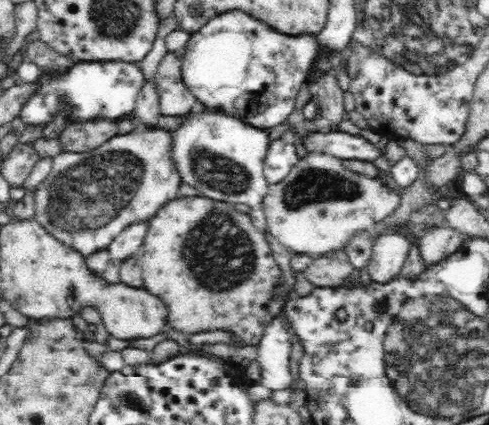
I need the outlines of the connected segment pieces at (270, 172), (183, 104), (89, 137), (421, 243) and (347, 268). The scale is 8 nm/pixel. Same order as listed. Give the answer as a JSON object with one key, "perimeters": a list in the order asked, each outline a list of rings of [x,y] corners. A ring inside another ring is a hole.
{"perimeters":[[[[282,138],[270,141],[263,168],[268,184],[271,185],[280,182],[290,173],[290,170],[292,170],[298,159],[293,144],[284,142]]],[[[185,48],[167,50],[152,78],[159,96],[159,109],[164,116],[186,114],[198,102],[182,78],[184,53]]],[[[94,120],[84,124],[68,124],[58,137],[62,150],[82,152],[98,148],[117,134],[117,122]]],[[[429,226],[424,236],[416,240],[416,245],[422,262],[430,266],[456,252],[463,240],[450,226]]],[[[342,250],[314,259],[304,276],[316,287],[338,288],[349,282],[354,272],[348,256]]]]}

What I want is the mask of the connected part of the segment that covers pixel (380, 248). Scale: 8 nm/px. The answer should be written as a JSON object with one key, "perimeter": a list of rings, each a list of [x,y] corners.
{"perimeter":[[[396,233],[378,236],[367,262],[371,282],[386,284],[398,278],[409,258],[412,241],[409,236]]]}

